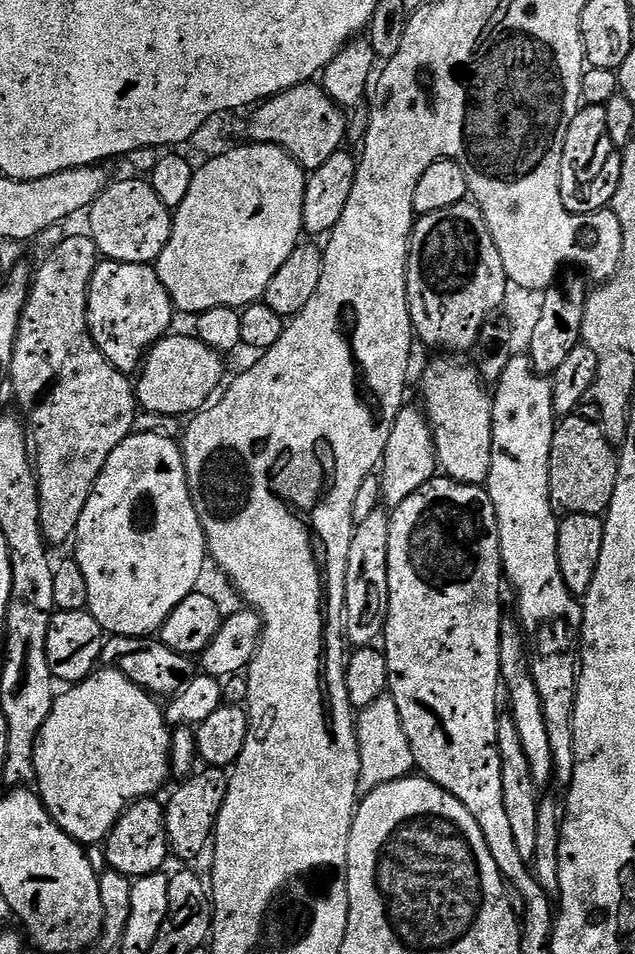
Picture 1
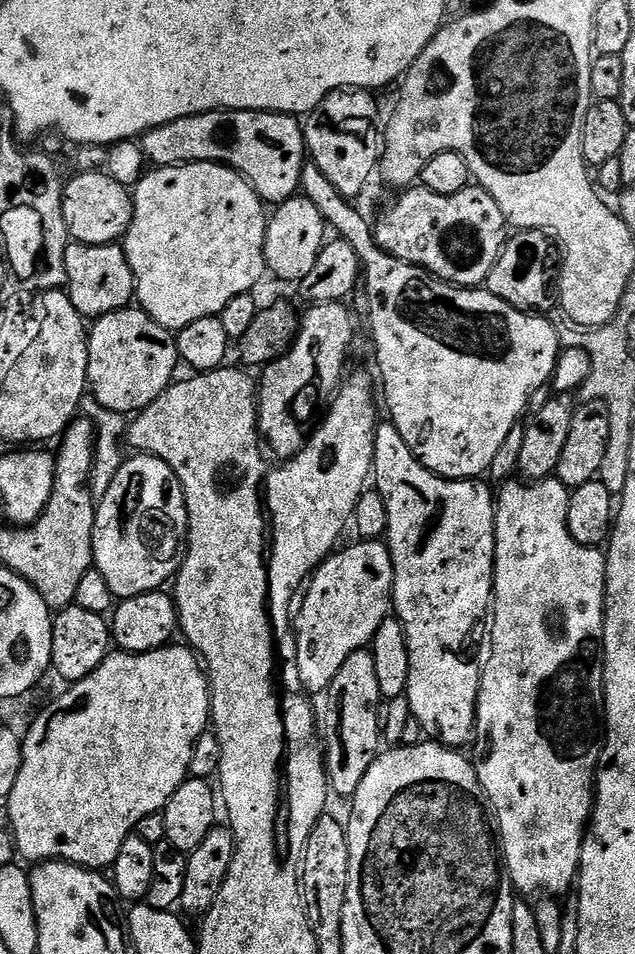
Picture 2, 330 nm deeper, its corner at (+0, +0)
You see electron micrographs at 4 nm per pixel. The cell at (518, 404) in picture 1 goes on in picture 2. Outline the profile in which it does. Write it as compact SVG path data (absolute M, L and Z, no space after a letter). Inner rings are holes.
M513 478L505 480L499 485L498 495L495 497L496 502L496 577L494 578L494 586L492 587L492 610L490 613L490 625L492 624L492 653L487 653L484 660L484 673L480 679L480 693L478 694L478 702L476 703L476 730L474 733L474 749L476 748L476 756L474 755L474 767L476 777L484 791L485 801L490 805L491 811L494 813L494 824L498 829L498 848L502 853L504 867L512 880L512 887L517 893L528 894L524 892L540 892L536 894L547 894L549 897L556 898L561 894L567 893L568 887L575 885L578 880L580 871L580 855L582 854L582 846L584 845L584 833L588 831L588 825L592 819L592 806L594 803L594 793L596 791L596 770L600 766L600 750L604 747L604 738L606 735L606 721L604 719L604 654L602 651L602 641L604 638L604 591L606 590L606 566L608 561L605 553L600 548L584 548L578 542L574 542L574 538L568 529L568 497L570 489L566 485L555 478L544 480L533 480L531 482L521 482L519 479ZM560 613L563 622L563 641L558 642L550 636L550 633L545 630L546 614Z

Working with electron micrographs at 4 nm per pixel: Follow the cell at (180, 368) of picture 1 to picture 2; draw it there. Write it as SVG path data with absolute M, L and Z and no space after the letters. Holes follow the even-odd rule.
M139 306L119 308L117 312L99 317L91 325L88 333L88 388L91 399L106 410L121 414L139 414L145 411L167 388L172 387L177 379L176 364L180 363L176 336L168 329L158 326L158 322L154 322L154 318L147 316Z

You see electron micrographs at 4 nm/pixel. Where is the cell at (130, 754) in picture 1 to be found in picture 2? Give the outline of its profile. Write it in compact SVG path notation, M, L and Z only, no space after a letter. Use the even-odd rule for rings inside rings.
M165 646L155 648L152 652L122 652L119 650L108 654L103 662L84 680L65 687L65 692L57 700L52 700L32 720L28 733L23 733L24 761L22 770L18 770L18 782L14 782L14 790L10 790L6 801L8 820L12 839L16 842L16 851L21 857L43 862L45 860L67 860L69 864L78 864L81 868L104 870L112 866L118 858L122 844L128 836L139 829L142 818L155 812L163 813L170 798L189 779L190 758L194 754L194 745L204 732L209 731L212 714L212 692L208 689L208 673L199 656L191 647L172 648Z

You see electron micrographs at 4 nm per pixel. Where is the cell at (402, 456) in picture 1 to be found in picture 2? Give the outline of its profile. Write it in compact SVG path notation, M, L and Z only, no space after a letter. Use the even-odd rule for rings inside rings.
M380 540L359 543L353 548L333 551L312 573L303 593L304 601L302 596L295 609L296 665L305 693L327 693L346 658L360 648L368 648L378 626L389 619L394 570L387 543Z

